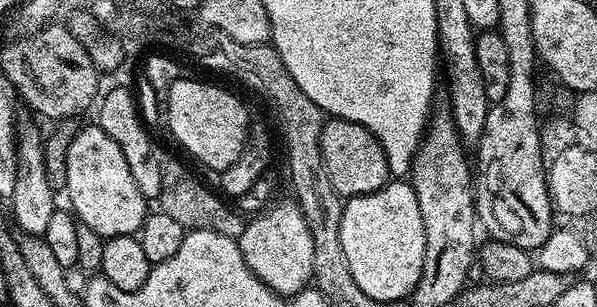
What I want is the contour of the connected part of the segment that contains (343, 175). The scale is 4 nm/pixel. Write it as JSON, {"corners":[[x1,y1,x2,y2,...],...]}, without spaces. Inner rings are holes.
{"corners":[[341,117,325,120,320,136,320,150,322,163,326,163,326,175,330,175,330,183,334,183,334,191,338,191,341,198,373,193,390,180,386,151,377,137,364,125]]}

